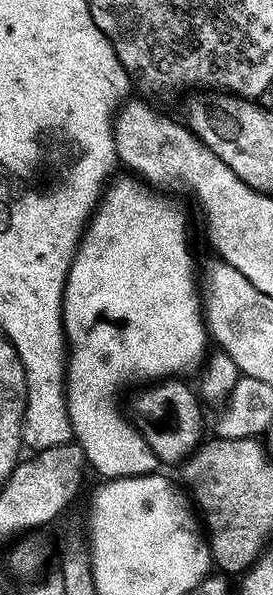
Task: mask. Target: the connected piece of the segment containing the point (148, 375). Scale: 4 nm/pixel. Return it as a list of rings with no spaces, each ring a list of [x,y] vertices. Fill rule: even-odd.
[[[134,175],[112,179],[87,225],[63,291],[63,335],[68,358],[65,373],[67,409],[74,443],[81,446],[83,459],[103,475],[104,481],[150,476],[160,467],[159,459],[126,415],[118,412],[115,395],[126,384],[143,386],[168,378],[179,378],[204,363],[209,333],[197,291],[197,276],[191,273],[187,249],[187,220],[154,187]]]

